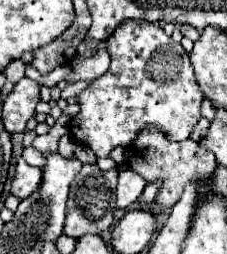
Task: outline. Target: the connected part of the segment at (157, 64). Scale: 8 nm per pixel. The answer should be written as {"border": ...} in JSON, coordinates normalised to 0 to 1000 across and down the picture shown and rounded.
{"border":[[[555,79],[537,87],[485,157],[467,157],[493,252],[467,291],[423,307],[370,362],[344,370],[344,409],[352,441],[317,465],[317,535],[414,591],[423,614],[485,614],[485,598],[511,575],[573,575],[590,559],[599,528],[626,520],[634,504],[678,496],[687,512],[714,512],[749,551],[819,551],[846,528],[846,504],[881,472],[881,402],[899,370],[881,362],[881,339],[863,323],[837,220],[802,189],[793,165],[758,157],[749,142],[722,134],[722,118],[696,94],[670,87],[590,87]]]}

